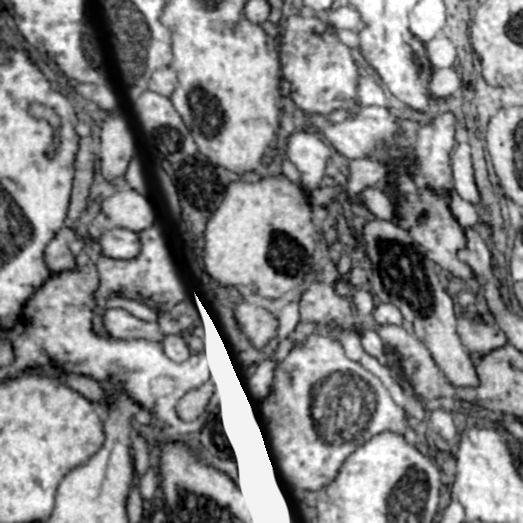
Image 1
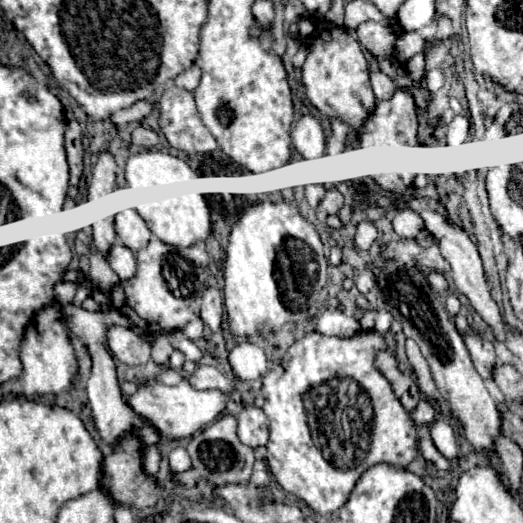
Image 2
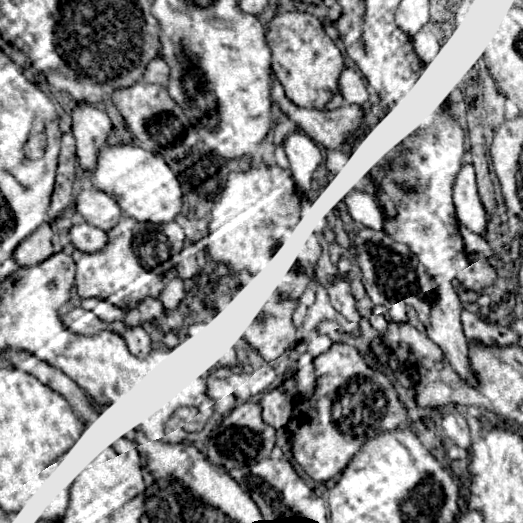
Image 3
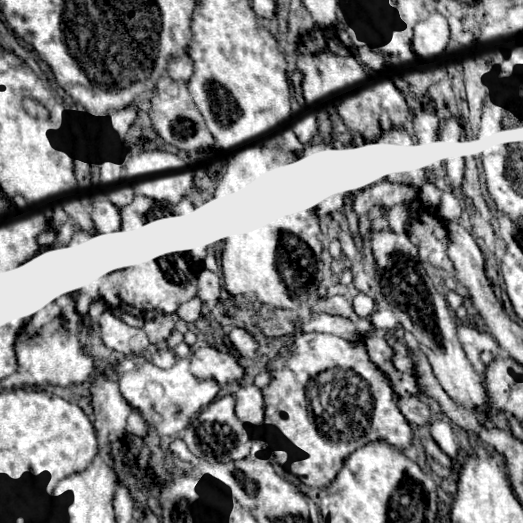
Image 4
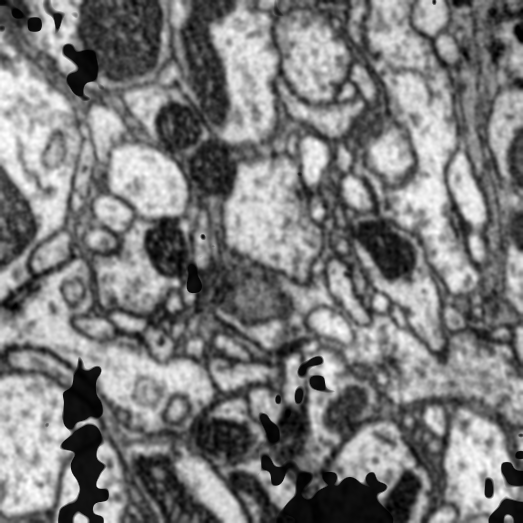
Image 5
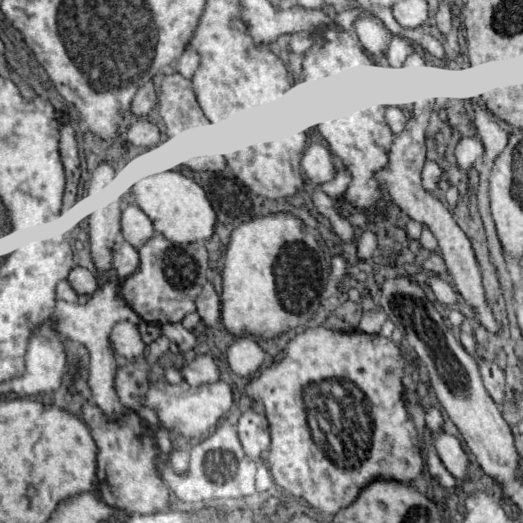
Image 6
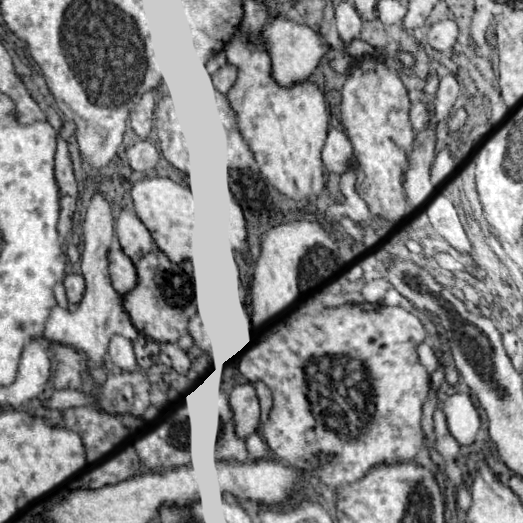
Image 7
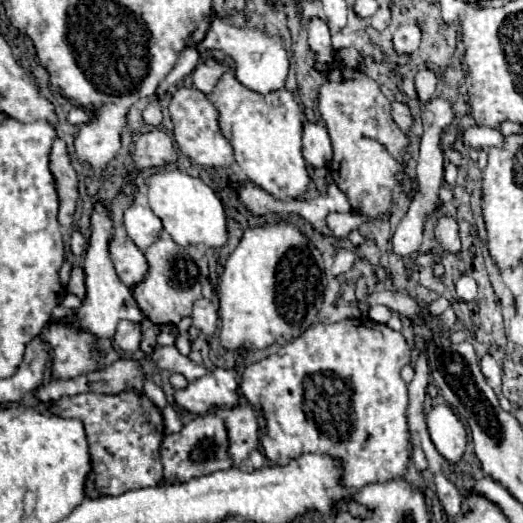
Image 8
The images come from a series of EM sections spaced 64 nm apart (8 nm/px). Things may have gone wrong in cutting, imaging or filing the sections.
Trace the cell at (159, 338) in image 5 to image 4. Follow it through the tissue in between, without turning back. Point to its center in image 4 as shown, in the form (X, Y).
(163, 357)

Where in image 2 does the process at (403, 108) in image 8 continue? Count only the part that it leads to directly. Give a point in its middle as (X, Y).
(383, 86)

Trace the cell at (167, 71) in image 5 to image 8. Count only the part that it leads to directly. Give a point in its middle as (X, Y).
(207, 73)

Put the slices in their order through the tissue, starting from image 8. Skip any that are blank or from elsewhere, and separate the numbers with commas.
8, 7, 6, 2, 4, 1, 3, 5

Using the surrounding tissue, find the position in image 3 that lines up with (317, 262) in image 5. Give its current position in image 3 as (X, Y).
(316, 273)

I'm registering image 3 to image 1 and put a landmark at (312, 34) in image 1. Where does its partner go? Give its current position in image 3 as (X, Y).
(305, 33)

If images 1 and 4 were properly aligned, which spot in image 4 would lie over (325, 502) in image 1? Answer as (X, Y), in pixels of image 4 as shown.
(325, 495)

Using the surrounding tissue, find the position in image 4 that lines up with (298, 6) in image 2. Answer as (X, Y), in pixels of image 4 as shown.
(301, 17)

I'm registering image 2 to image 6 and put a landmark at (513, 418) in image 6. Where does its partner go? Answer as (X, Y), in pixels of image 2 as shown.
(506, 401)

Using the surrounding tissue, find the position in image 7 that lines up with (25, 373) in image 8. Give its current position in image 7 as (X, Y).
(19, 383)

